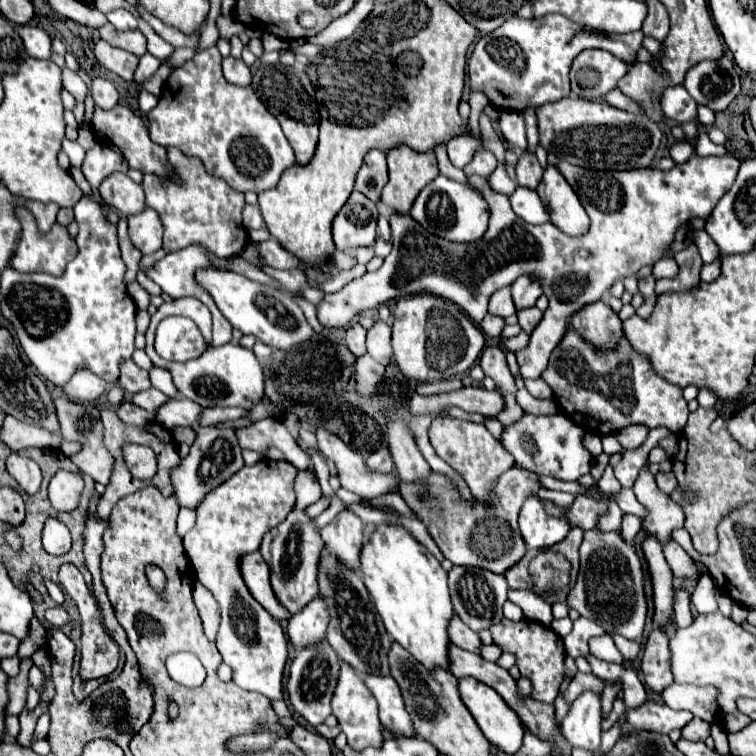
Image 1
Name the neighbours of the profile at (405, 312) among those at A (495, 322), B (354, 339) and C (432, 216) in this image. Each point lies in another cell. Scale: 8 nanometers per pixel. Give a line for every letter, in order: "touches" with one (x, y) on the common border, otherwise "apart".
A: touches (481, 331)
B: apart
C: apart

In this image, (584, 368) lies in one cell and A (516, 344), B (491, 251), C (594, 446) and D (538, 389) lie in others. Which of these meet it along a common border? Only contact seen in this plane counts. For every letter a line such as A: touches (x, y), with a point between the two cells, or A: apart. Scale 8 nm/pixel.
A: apart
B: touches (552, 350)
C: touches (593, 432)
D: touches (549, 386)

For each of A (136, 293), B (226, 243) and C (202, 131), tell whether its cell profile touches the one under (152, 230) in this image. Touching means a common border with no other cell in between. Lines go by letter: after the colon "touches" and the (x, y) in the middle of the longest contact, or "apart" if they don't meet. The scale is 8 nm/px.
A: apart
B: touches (159, 220)
C: apart

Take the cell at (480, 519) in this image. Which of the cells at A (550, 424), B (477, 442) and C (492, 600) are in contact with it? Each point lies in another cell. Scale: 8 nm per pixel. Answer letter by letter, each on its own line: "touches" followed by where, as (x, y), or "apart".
A: touches (528, 470)
B: touches (494, 488)
C: touches (479, 567)

